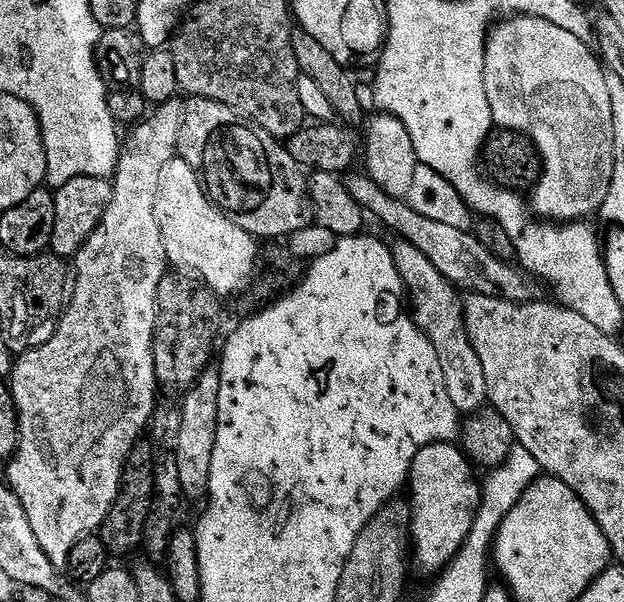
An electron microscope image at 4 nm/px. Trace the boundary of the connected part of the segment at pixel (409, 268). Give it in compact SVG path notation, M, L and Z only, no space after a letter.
M403 241L391 244L392 256L396 262L400 276L404 281L405 292L416 302L414 318L416 323L428 334L430 345L434 345L434 353L438 353L438 361L442 361L442 377L446 377L446 393L450 393L450 401L454 401L454 409L461 413L479 411L488 403L486 389L486 373L482 369L482 361L478 361L478 353L468 336L464 320L464 299L461 292L414 245Z

